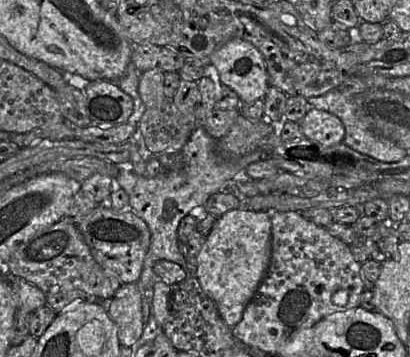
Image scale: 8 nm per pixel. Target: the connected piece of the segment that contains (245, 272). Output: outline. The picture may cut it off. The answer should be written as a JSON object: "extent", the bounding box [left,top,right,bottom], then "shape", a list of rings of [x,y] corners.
{"extent":[188,208,271,328],"shape":[[[238,208],[235,210],[231,210],[219,217],[217,217],[216,222],[214,223],[208,237],[206,238],[201,251],[198,255],[198,264],[195,269],[188,269],[194,270],[194,276],[198,279],[202,289],[204,292],[214,301],[217,306],[217,309],[225,322],[225,324],[233,328],[237,325],[243,316],[243,313],[247,307],[247,305],[251,302],[254,298],[256,292],[258,291],[259,286],[261,285],[262,281],[264,280],[270,265],[271,260],[271,214],[268,212],[259,212],[259,211],[252,211],[245,208]]]}

